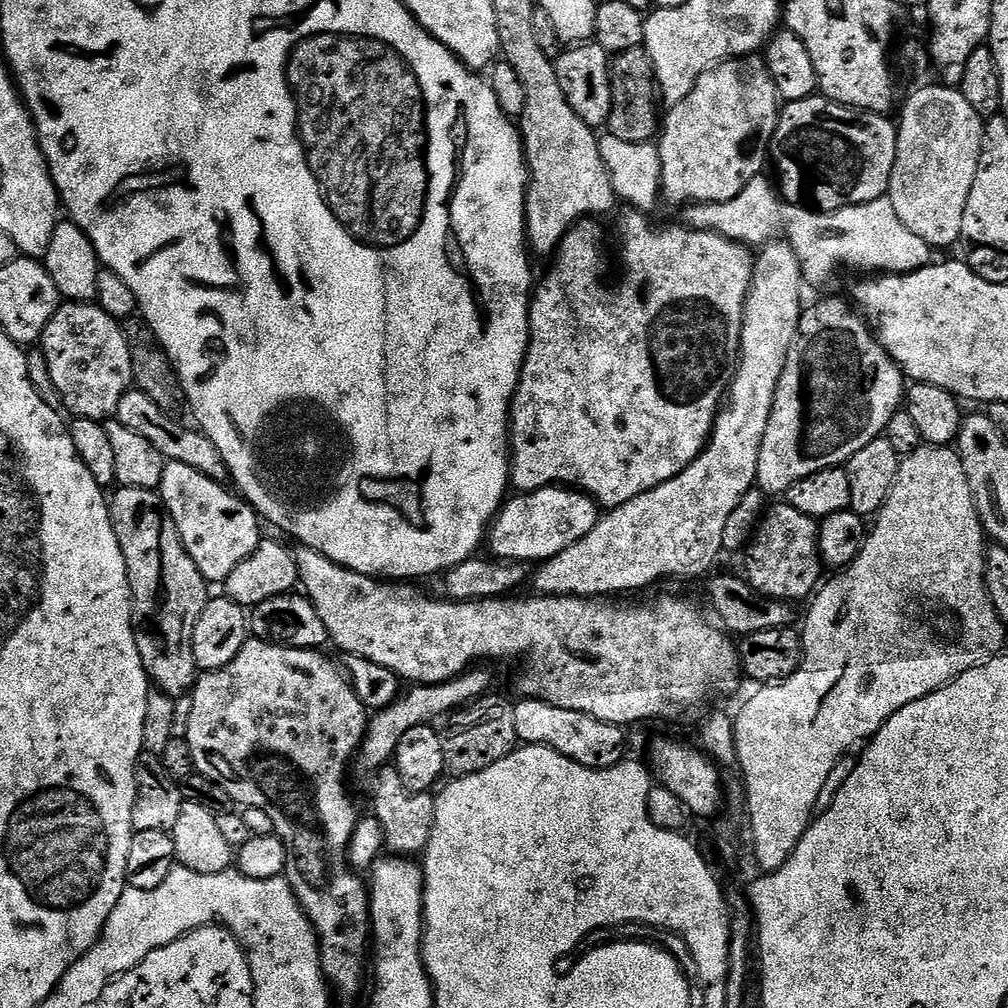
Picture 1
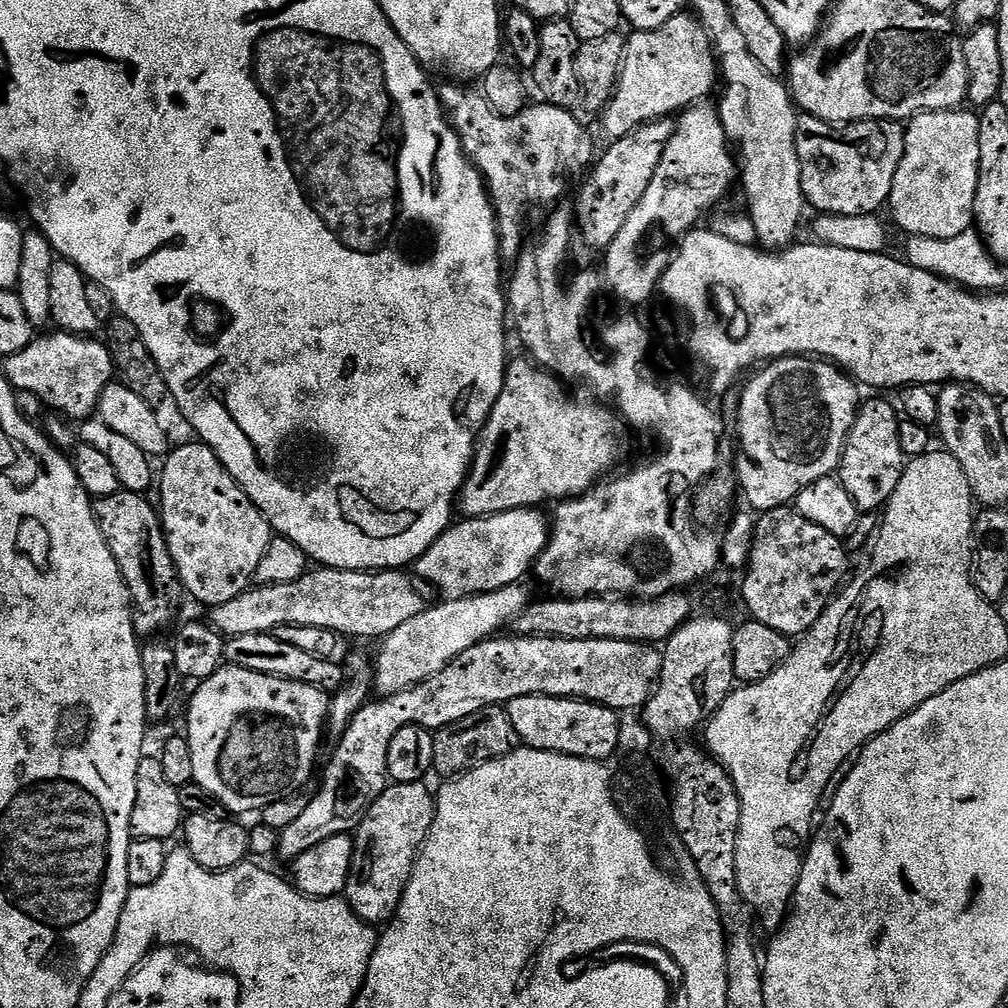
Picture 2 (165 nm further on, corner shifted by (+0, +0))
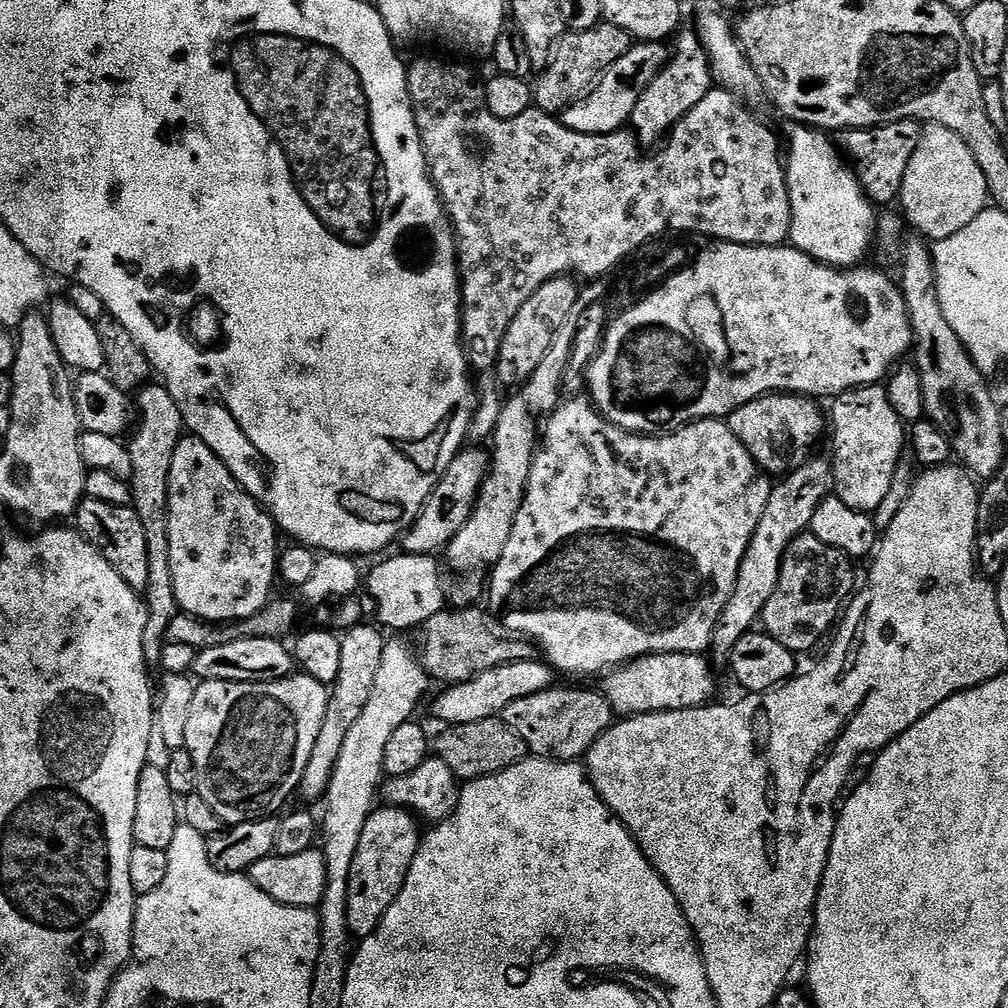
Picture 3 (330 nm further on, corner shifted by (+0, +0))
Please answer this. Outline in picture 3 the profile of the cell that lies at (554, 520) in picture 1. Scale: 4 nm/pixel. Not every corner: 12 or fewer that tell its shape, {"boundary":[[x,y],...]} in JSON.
{"boundary":[[398,553],[366,576],[379,618],[421,627],[446,606],[431,555]]}

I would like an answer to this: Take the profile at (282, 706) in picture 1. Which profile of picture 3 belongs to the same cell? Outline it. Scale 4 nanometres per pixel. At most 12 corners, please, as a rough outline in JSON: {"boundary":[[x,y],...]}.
{"boundary":[[196,684],[184,748],[228,826],[299,789],[329,685]]}

